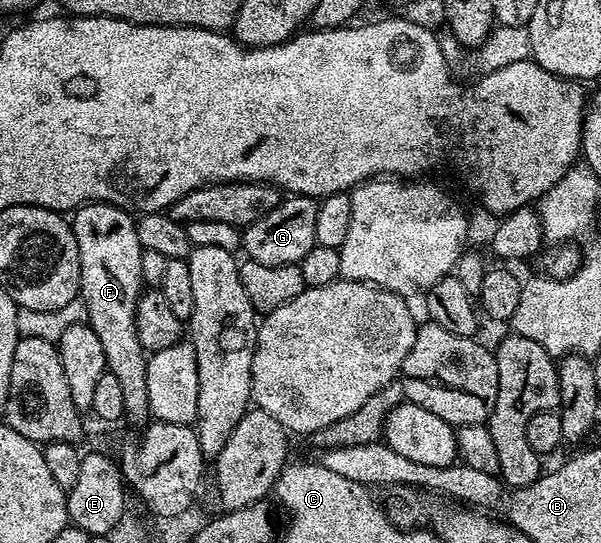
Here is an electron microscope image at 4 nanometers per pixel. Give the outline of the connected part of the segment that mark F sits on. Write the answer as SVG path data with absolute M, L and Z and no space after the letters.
M89 202L80 206L70 218L74 240L78 240L78 260L80 261L80 292L79 297L84 303L89 326L94 328L94 336L102 343L102 352L106 352L108 361L107 373L117 378L124 394L124 418L127 421L144 424L149 421L150 396L146 396L146 368L148 358L146 351L138 340L136 331L136 305L142 293L142 256L144 249L138 244L136 218L131 213L108 202Z

